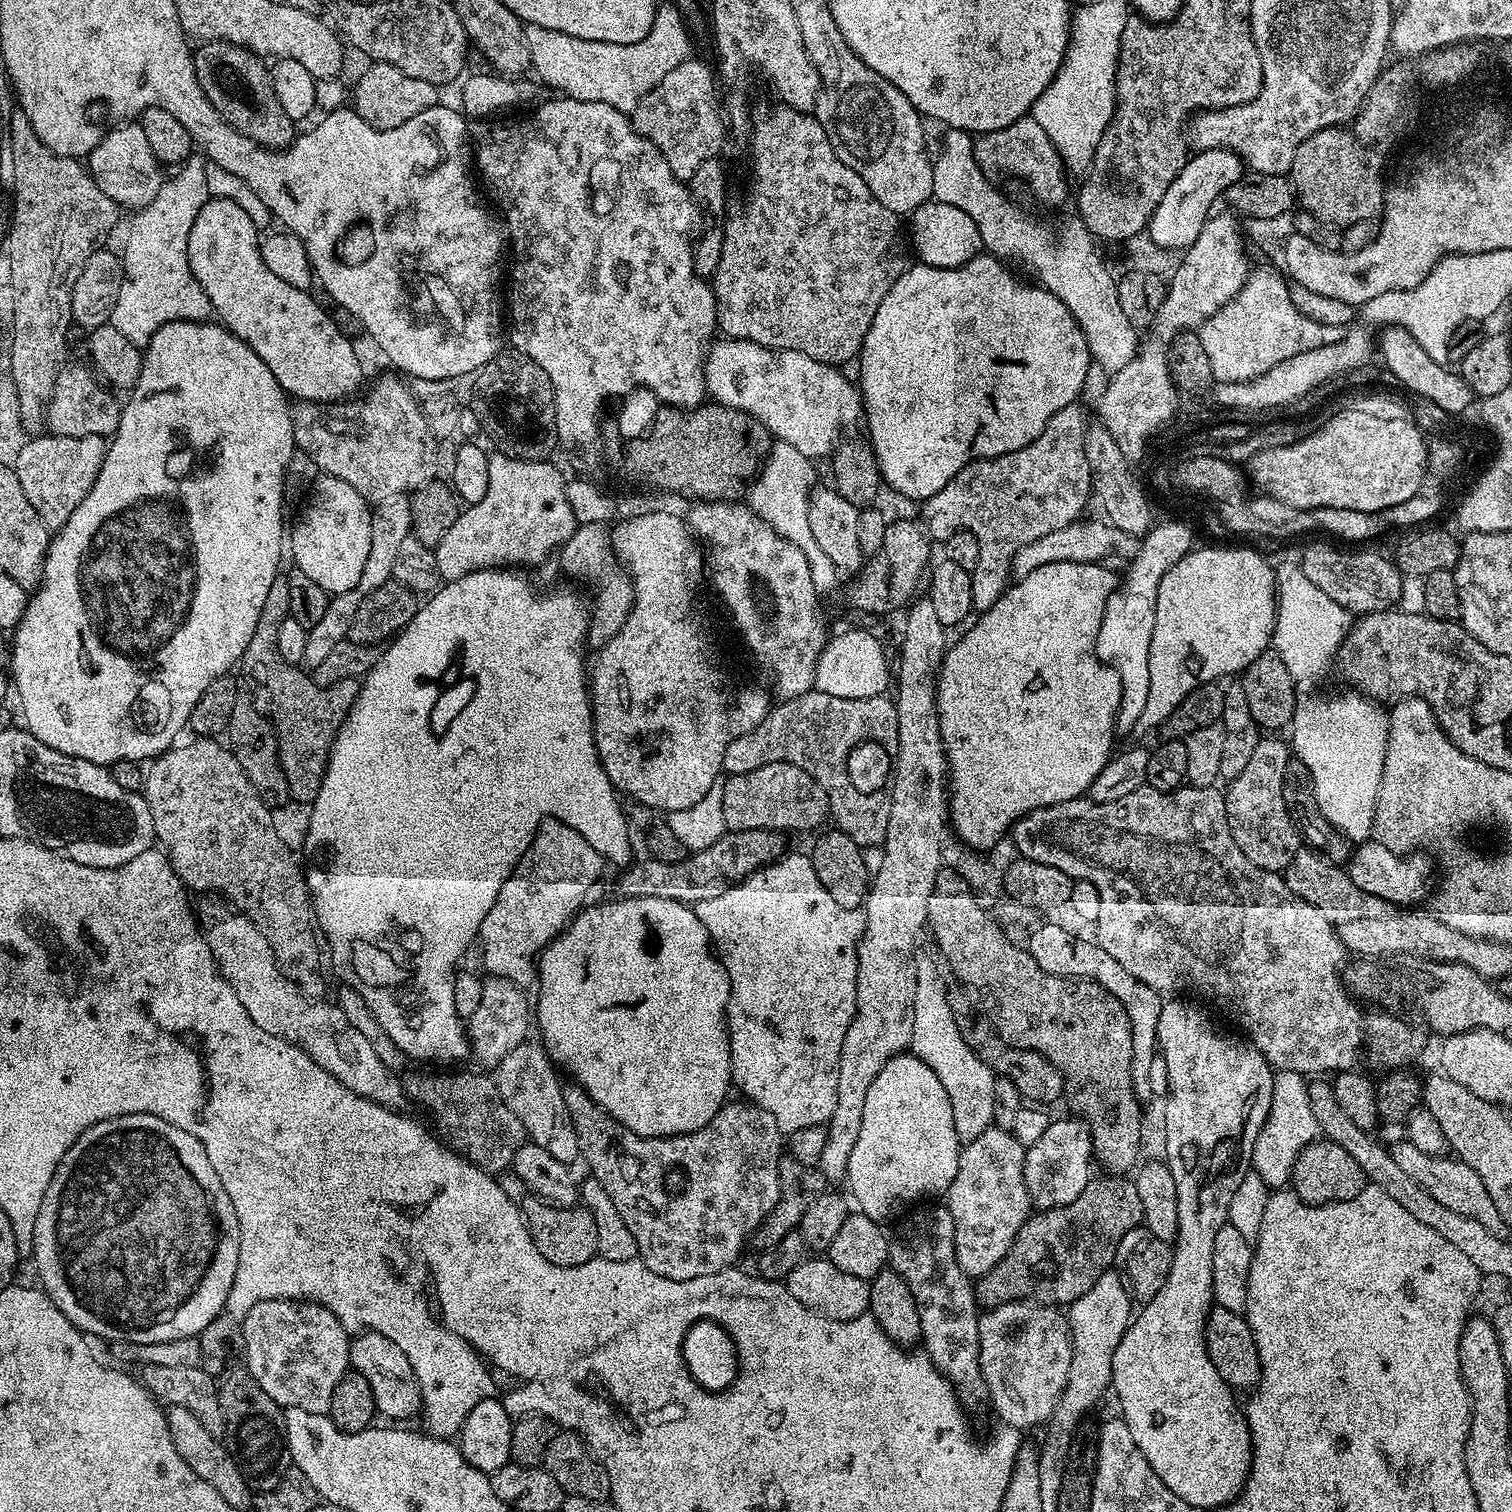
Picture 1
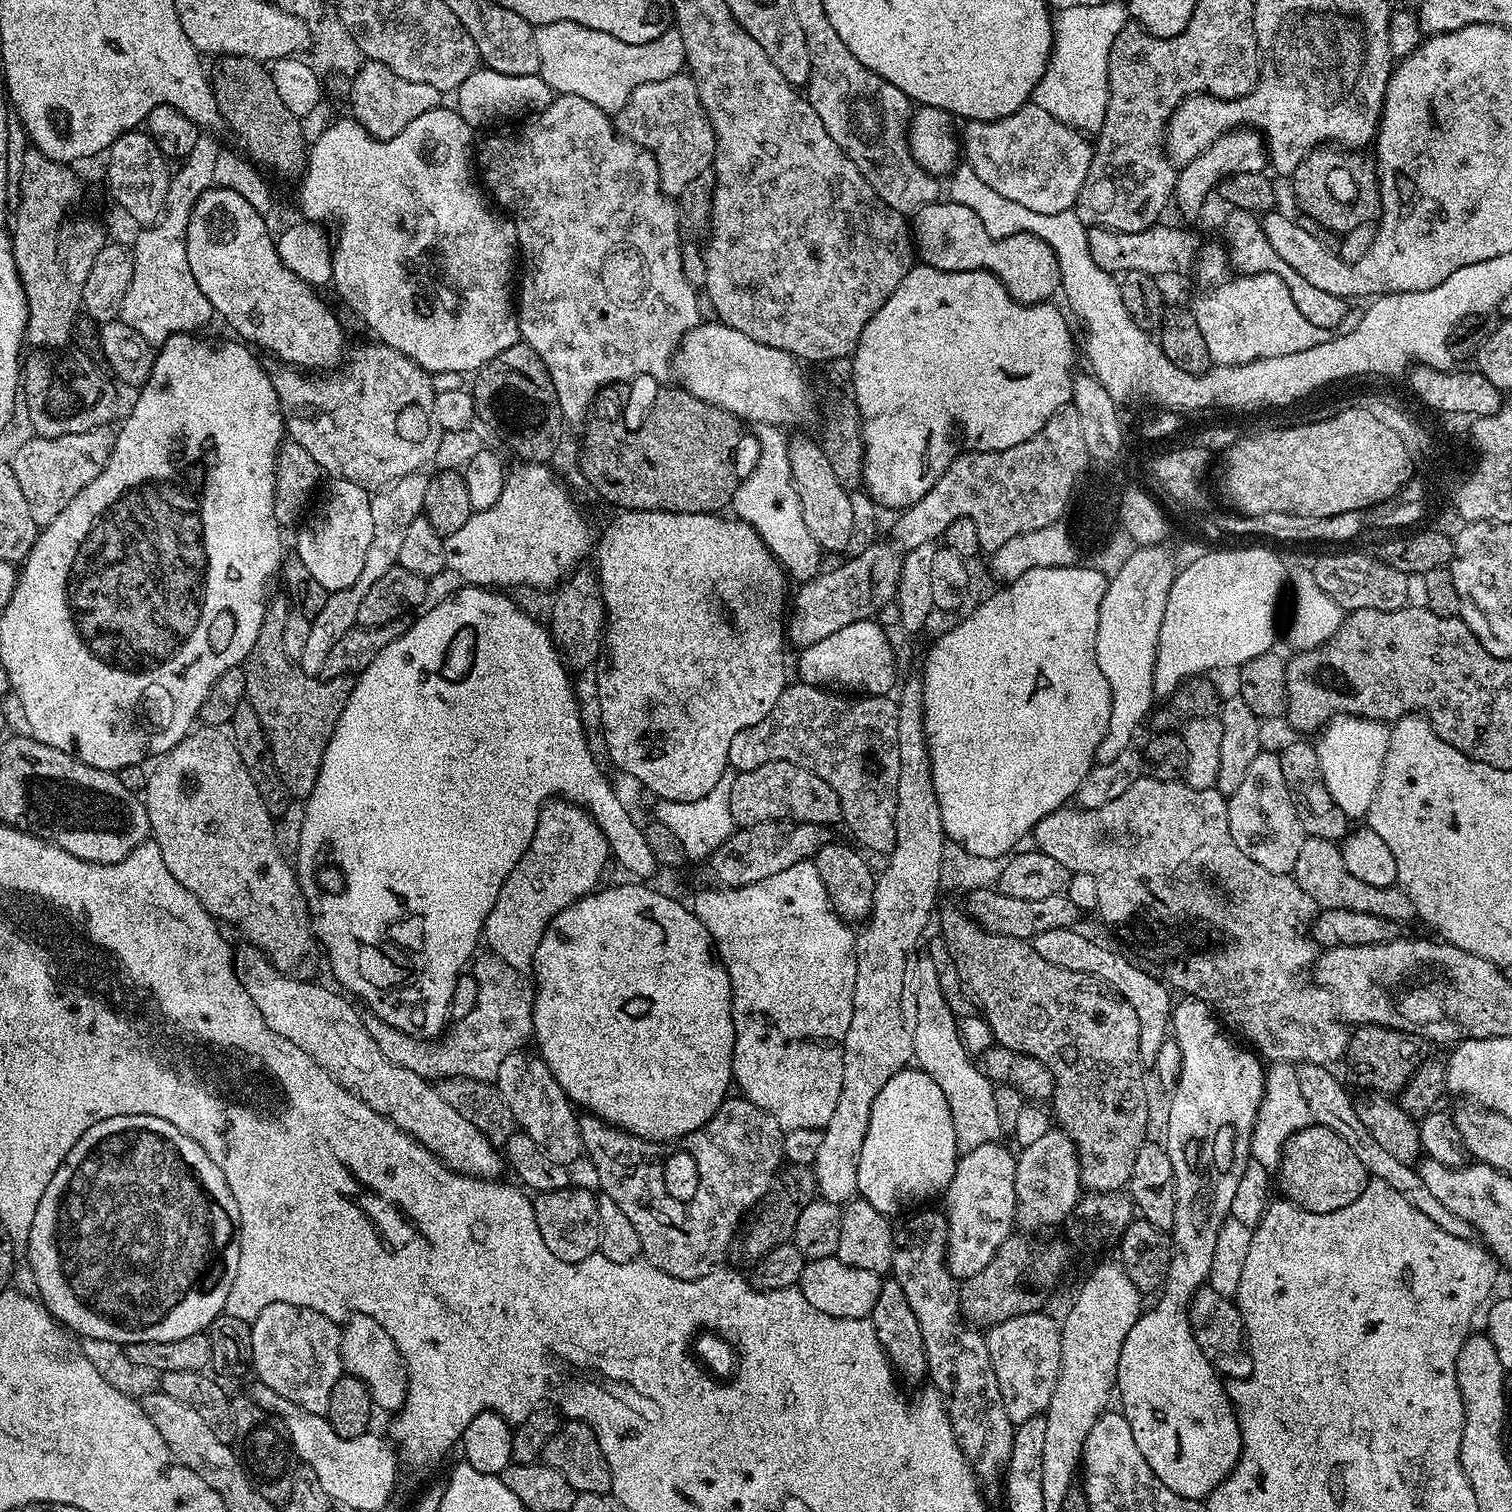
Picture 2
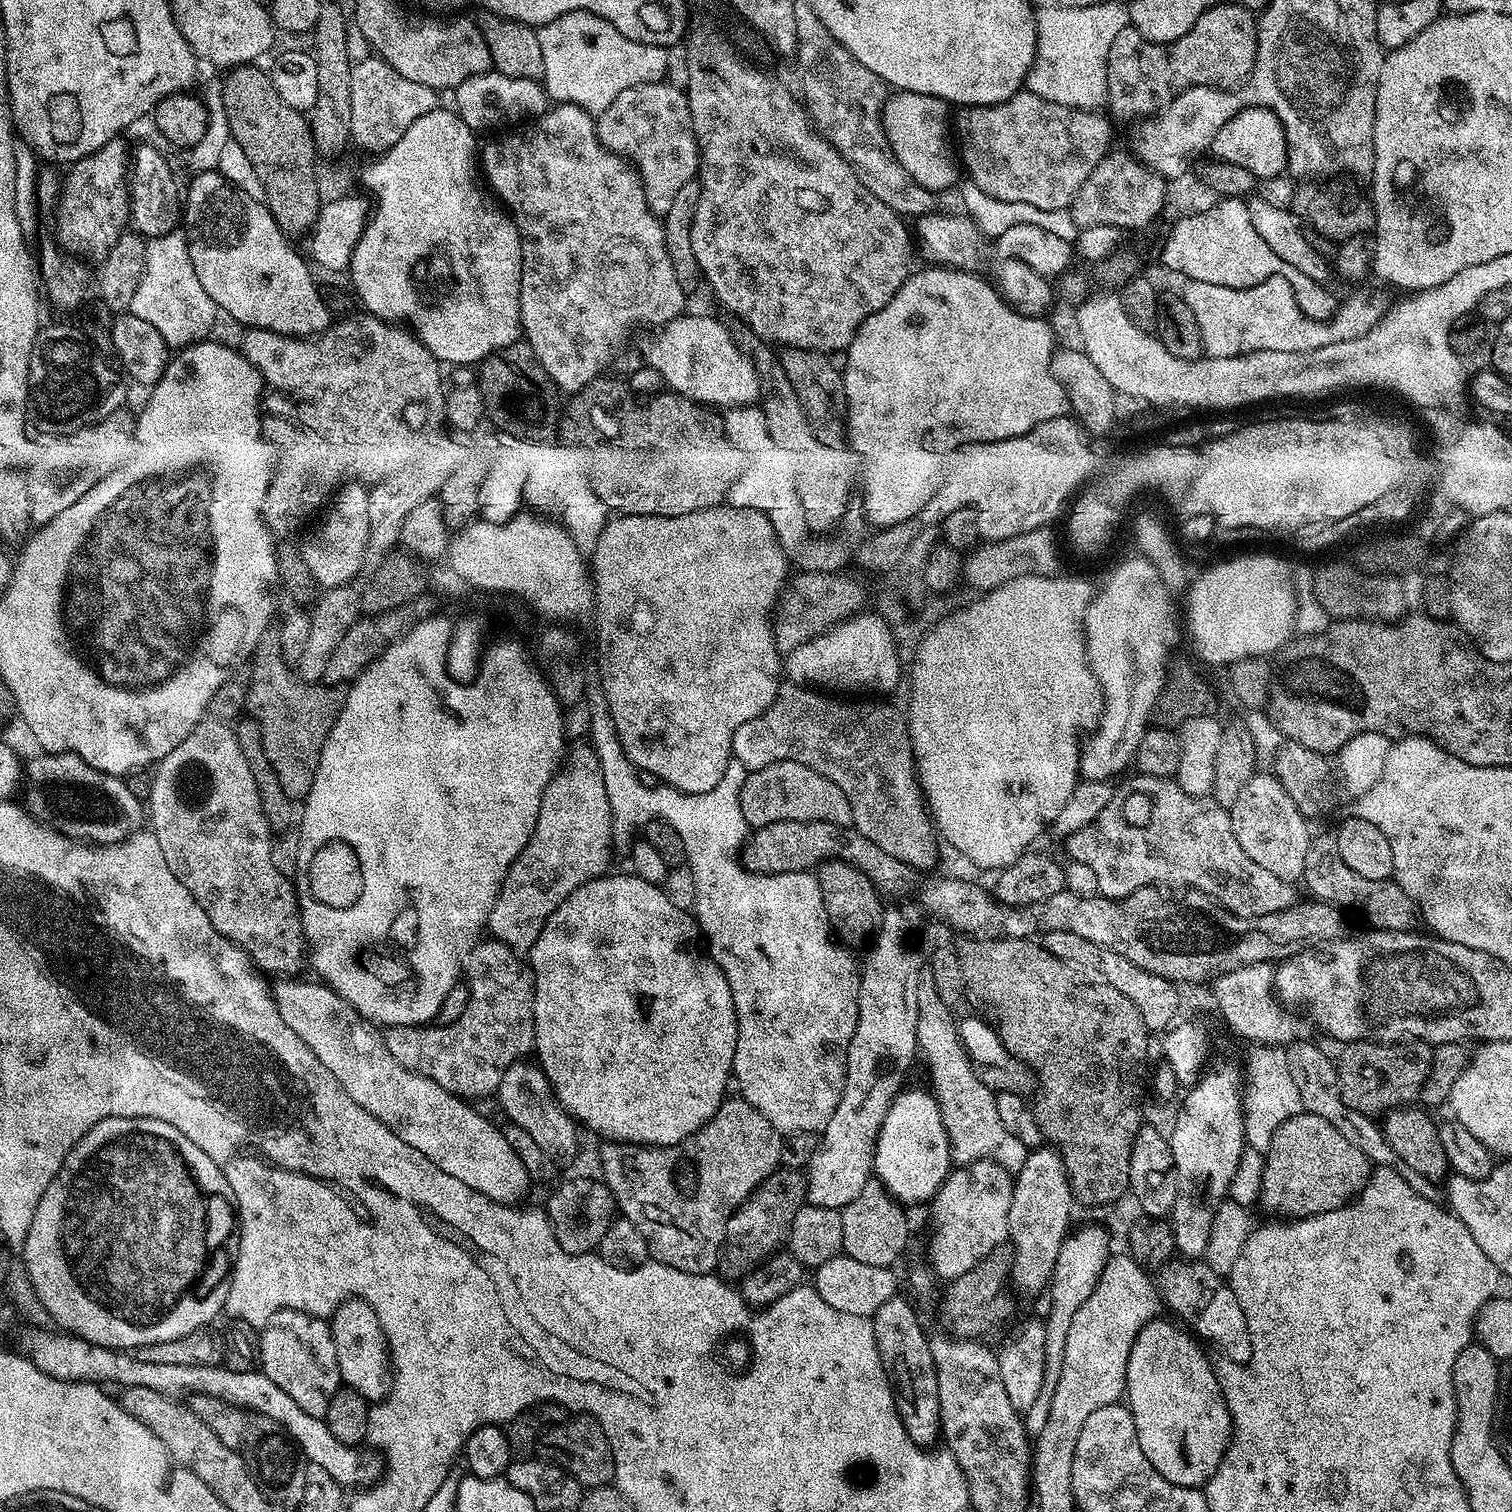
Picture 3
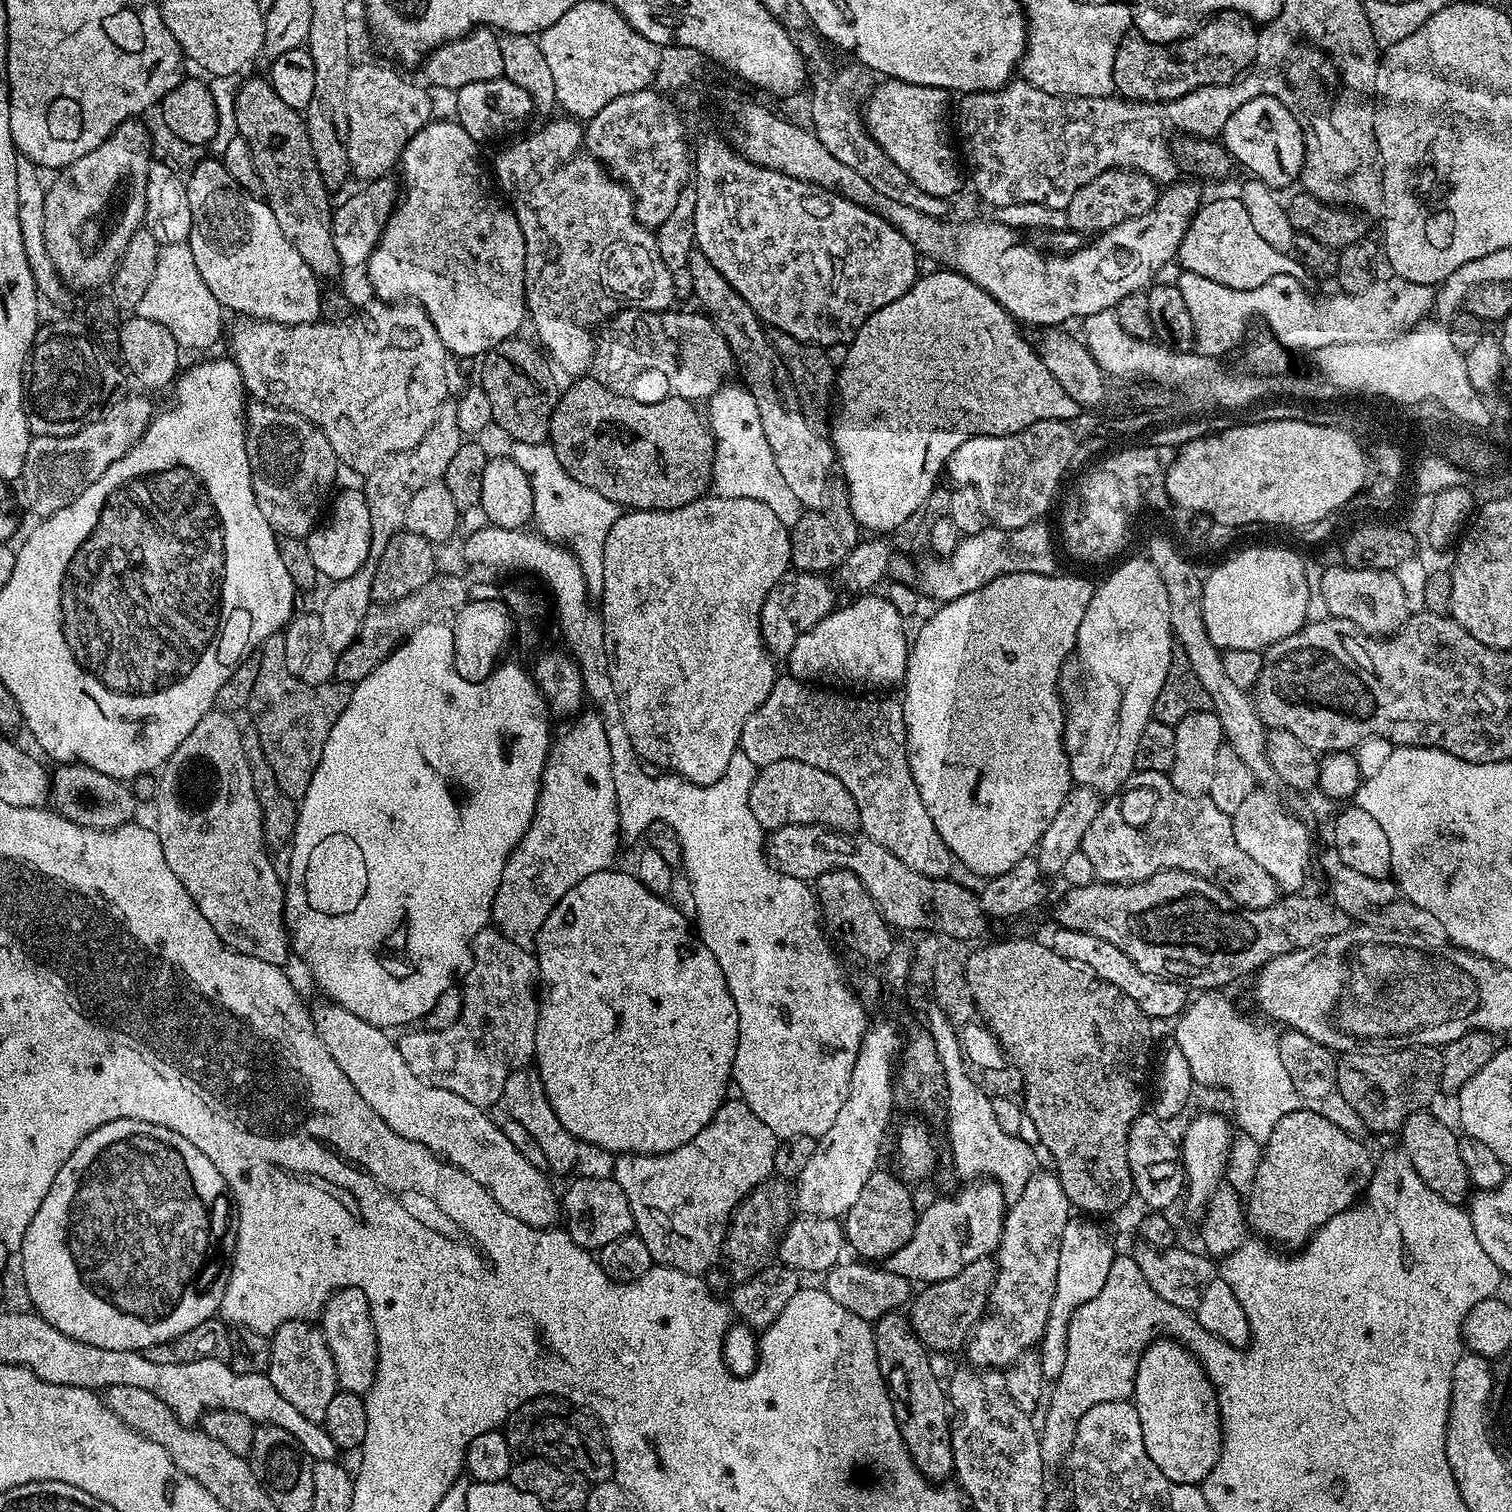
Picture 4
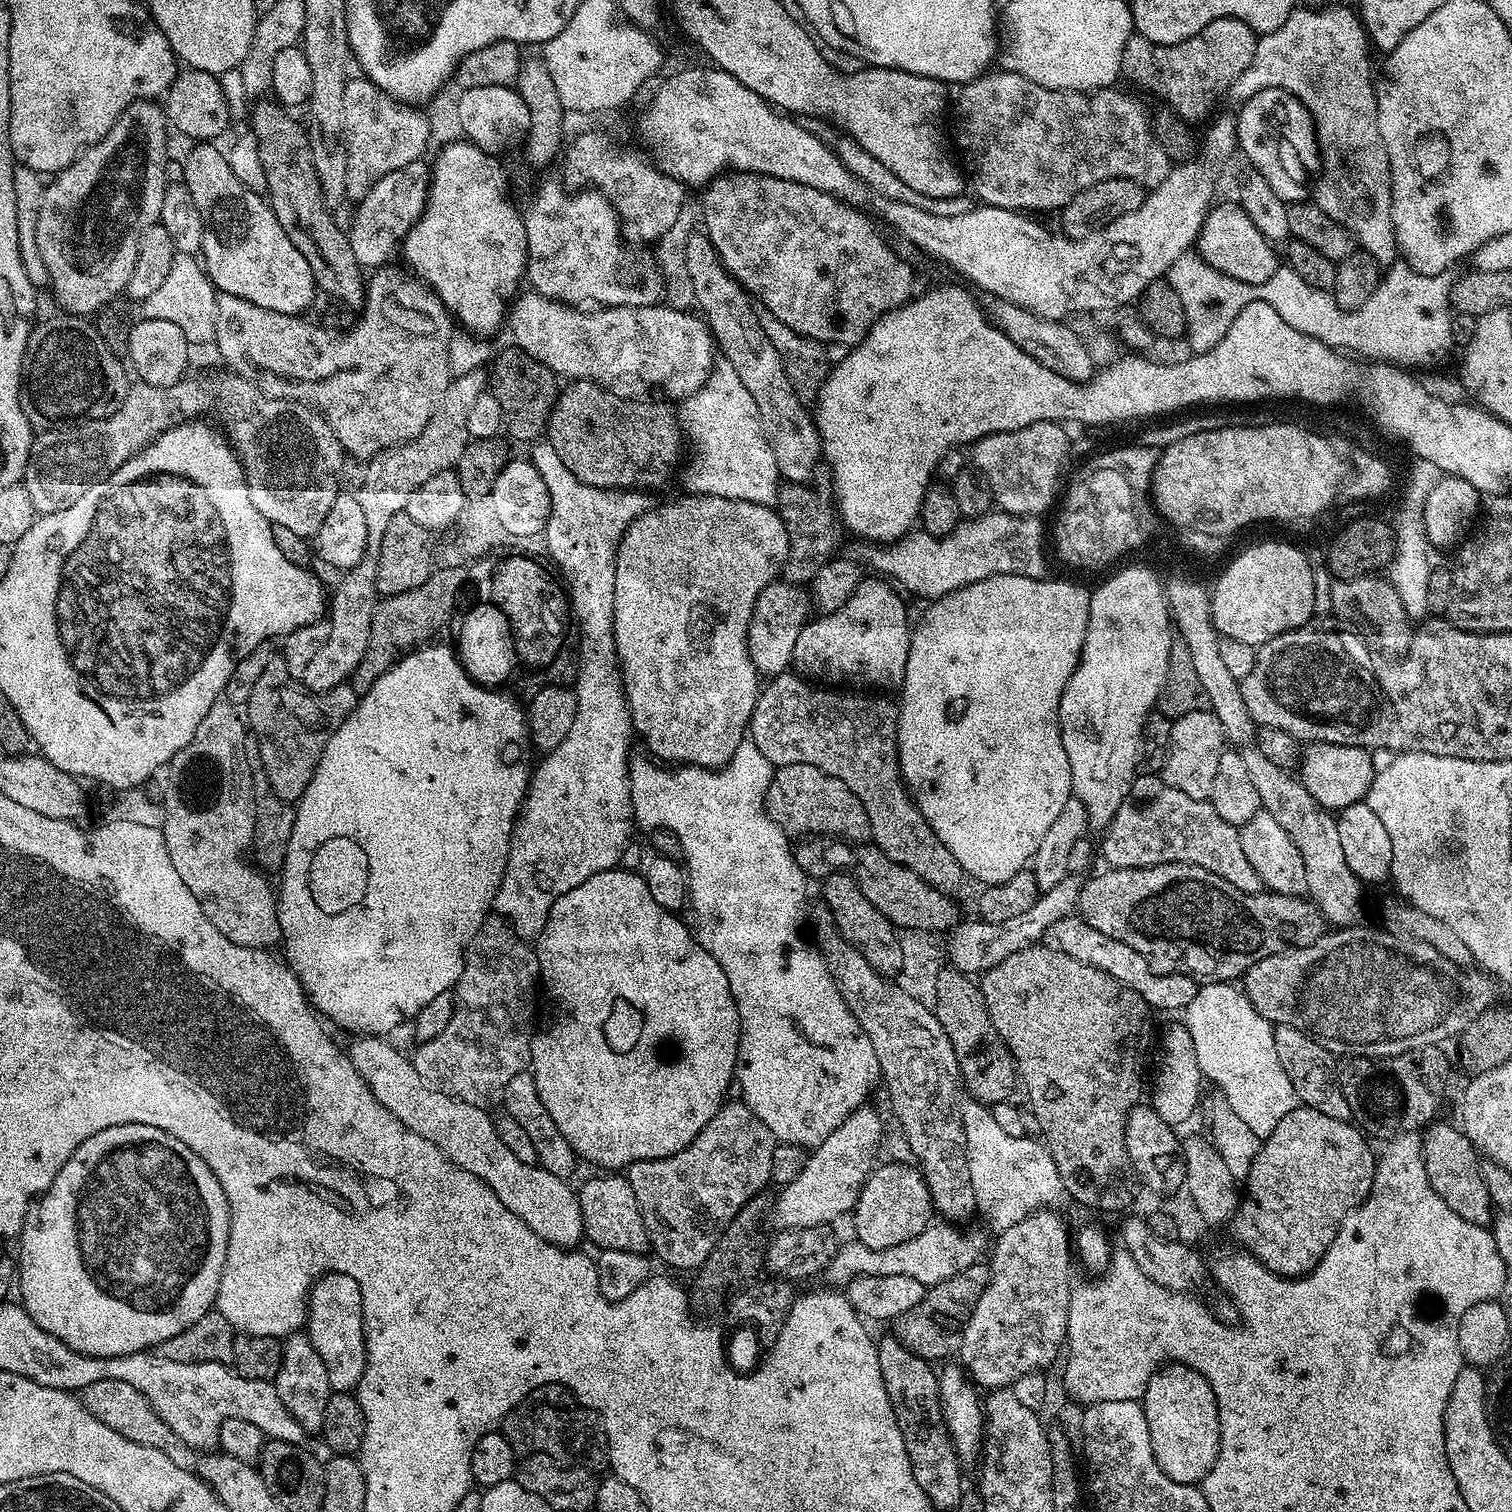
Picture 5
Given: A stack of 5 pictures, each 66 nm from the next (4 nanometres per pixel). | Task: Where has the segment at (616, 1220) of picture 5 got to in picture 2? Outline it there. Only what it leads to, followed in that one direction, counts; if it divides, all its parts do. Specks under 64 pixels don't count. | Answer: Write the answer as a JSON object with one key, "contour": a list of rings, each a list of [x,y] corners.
{"contour":[[[569,1186],[557,1192],[542,1192],[532,1200],[534,1218],[542,1234],[542,1242],[562,1262],[582,1262],[582,1258],[597,1255],[600,1246],[597,1193]]]}

